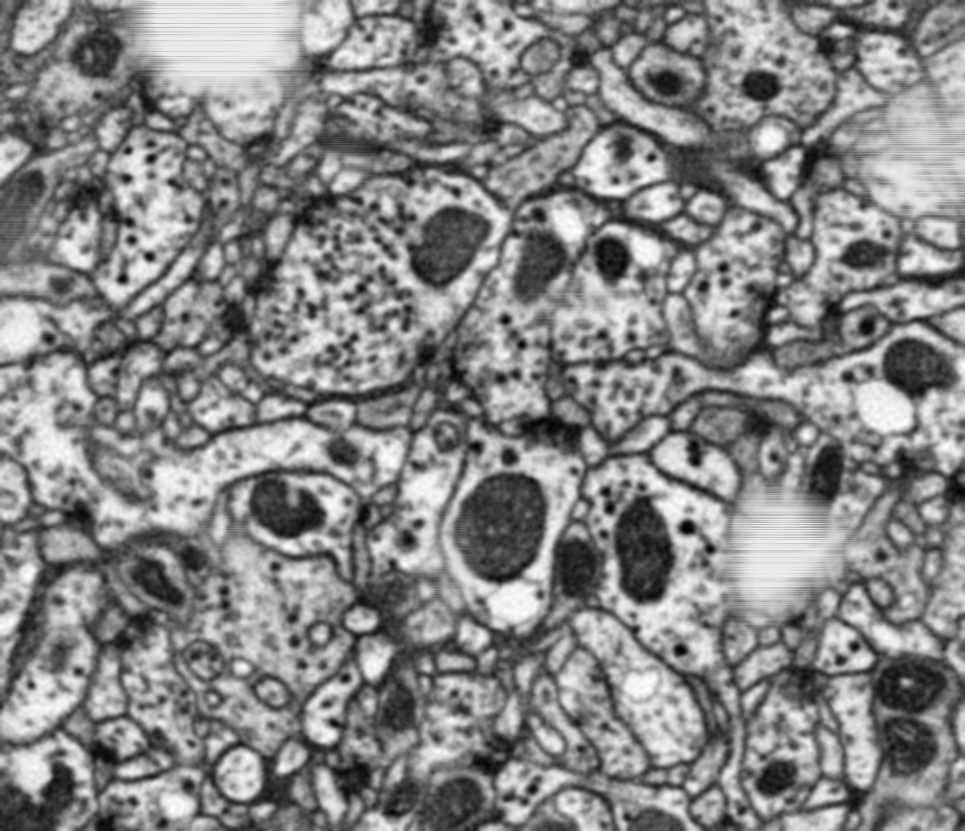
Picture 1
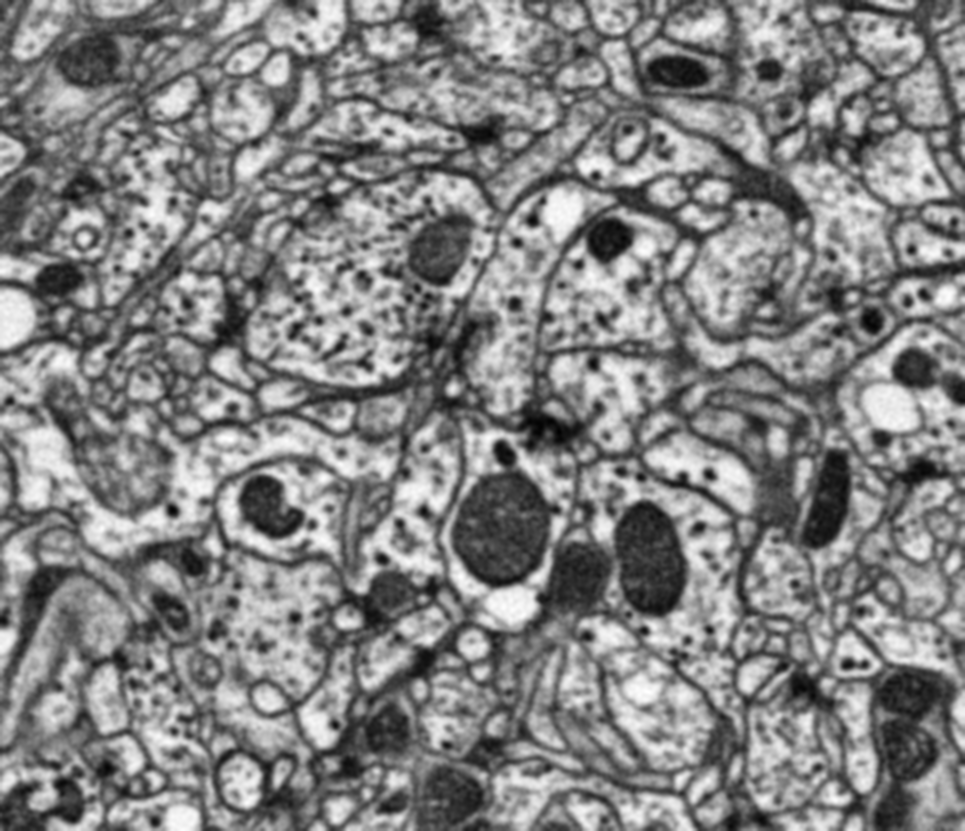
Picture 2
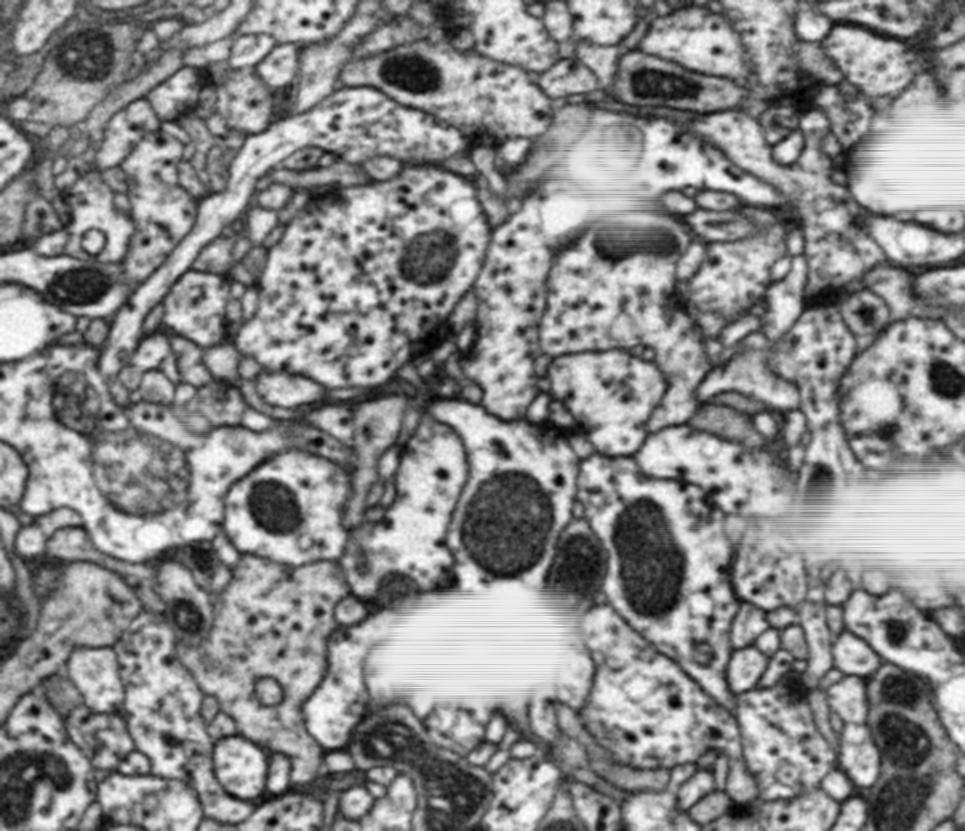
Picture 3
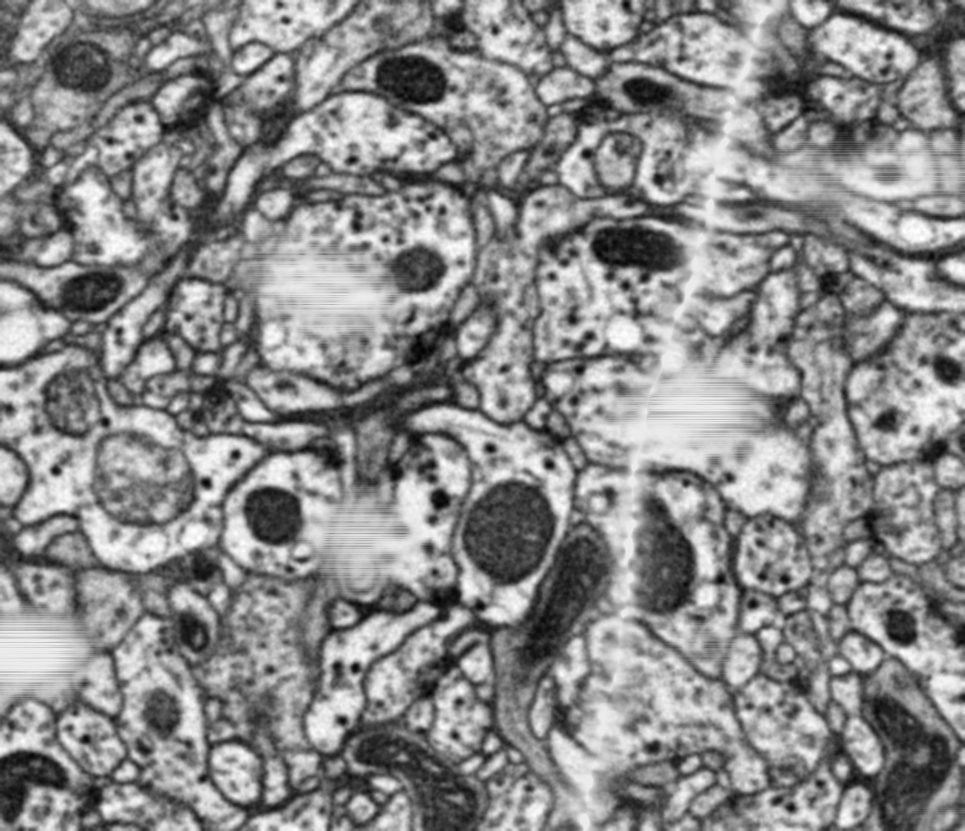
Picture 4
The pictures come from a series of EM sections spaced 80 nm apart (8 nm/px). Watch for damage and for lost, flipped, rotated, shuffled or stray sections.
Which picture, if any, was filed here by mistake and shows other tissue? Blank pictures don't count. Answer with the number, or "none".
none

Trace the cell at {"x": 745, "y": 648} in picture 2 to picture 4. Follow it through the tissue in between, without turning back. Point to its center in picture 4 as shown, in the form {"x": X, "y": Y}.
{"x": 758, "y": 610}

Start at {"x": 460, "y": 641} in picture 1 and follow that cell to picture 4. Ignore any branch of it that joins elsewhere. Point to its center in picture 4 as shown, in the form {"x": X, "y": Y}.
{"x": 477, "y": 664}

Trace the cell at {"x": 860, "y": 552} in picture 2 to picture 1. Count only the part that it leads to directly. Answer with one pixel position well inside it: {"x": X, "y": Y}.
{"x": 869, "y": 551}

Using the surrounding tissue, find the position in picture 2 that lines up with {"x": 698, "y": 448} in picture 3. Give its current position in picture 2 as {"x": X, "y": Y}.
{"x": 701, "y": 451}

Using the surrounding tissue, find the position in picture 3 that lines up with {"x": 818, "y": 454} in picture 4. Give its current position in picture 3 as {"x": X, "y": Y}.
{"x": 816, "y": 462}

